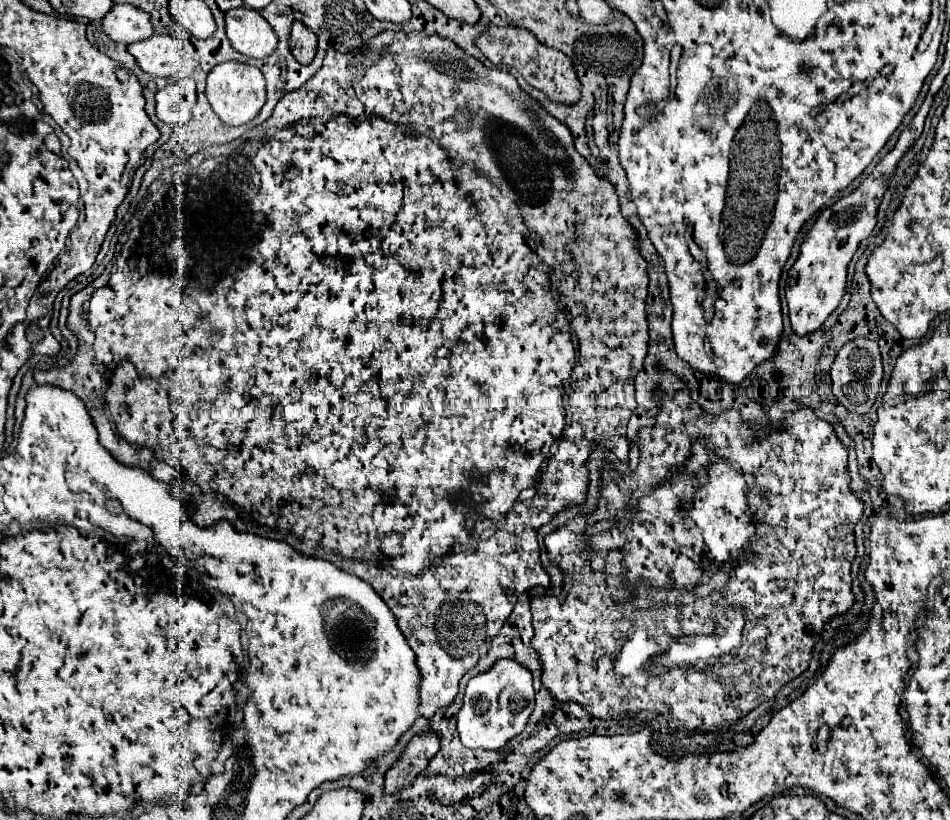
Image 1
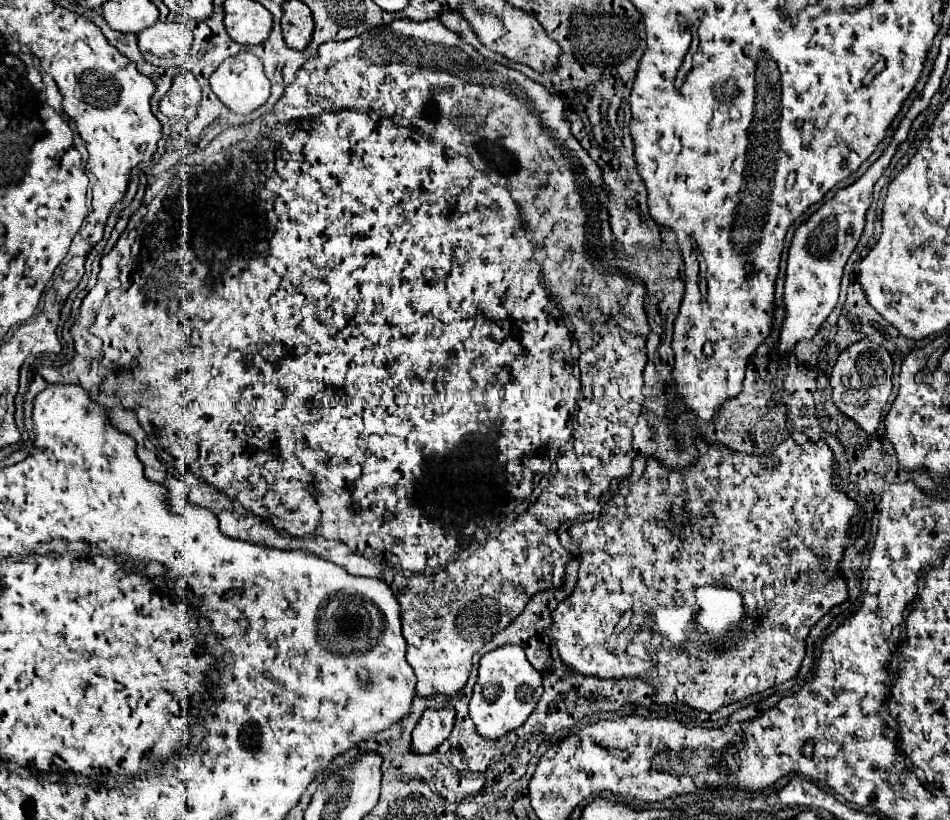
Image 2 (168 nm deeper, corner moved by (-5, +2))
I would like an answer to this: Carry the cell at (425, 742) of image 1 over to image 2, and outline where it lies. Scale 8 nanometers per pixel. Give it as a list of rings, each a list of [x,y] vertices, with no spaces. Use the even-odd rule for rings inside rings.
[[[450,705],[442,709],[426,709],[418,721],[418,727],[412,731],[412,747],[418,753],[430,753],[434,747],[446,741],[452,731],[454,717],[456,711]]]

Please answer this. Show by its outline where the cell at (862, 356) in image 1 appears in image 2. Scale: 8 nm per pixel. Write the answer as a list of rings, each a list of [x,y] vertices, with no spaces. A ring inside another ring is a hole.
[[[862,339],[848,349],[844,349],[832,369],[830,375],[830,387],[832,387],[832,401],[834,405],[850,417],[862,431],[876,433],[882,417],[882,409],[890,397],[892,391],[892,359],[888,351],[872,343],[870,339]]]

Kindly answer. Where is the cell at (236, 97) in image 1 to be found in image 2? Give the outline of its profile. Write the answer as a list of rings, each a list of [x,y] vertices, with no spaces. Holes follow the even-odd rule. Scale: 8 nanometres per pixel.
[[[240,51],[238,55],[228,57],[226,61],[222,61],[222,65],[212,73],[210,85],[212,85],[212,91],[216,93],[216,97],[222,103],[226,103],[226,107],[230,111],[242,113],[242,115],[252,113],[254,109],[264,105],[270,97],[270,81],[264,75],[262,61],[258,57],[254,57],[250,51]]]

